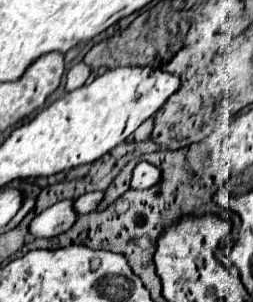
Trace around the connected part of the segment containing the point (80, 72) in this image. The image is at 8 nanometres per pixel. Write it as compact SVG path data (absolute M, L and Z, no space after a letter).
M76 63L66 75L68 77L66 91L72 91L72 89L78 89L80 85L84 85L88 81L88 75L90 75L90 67L86 67L84 63Z

